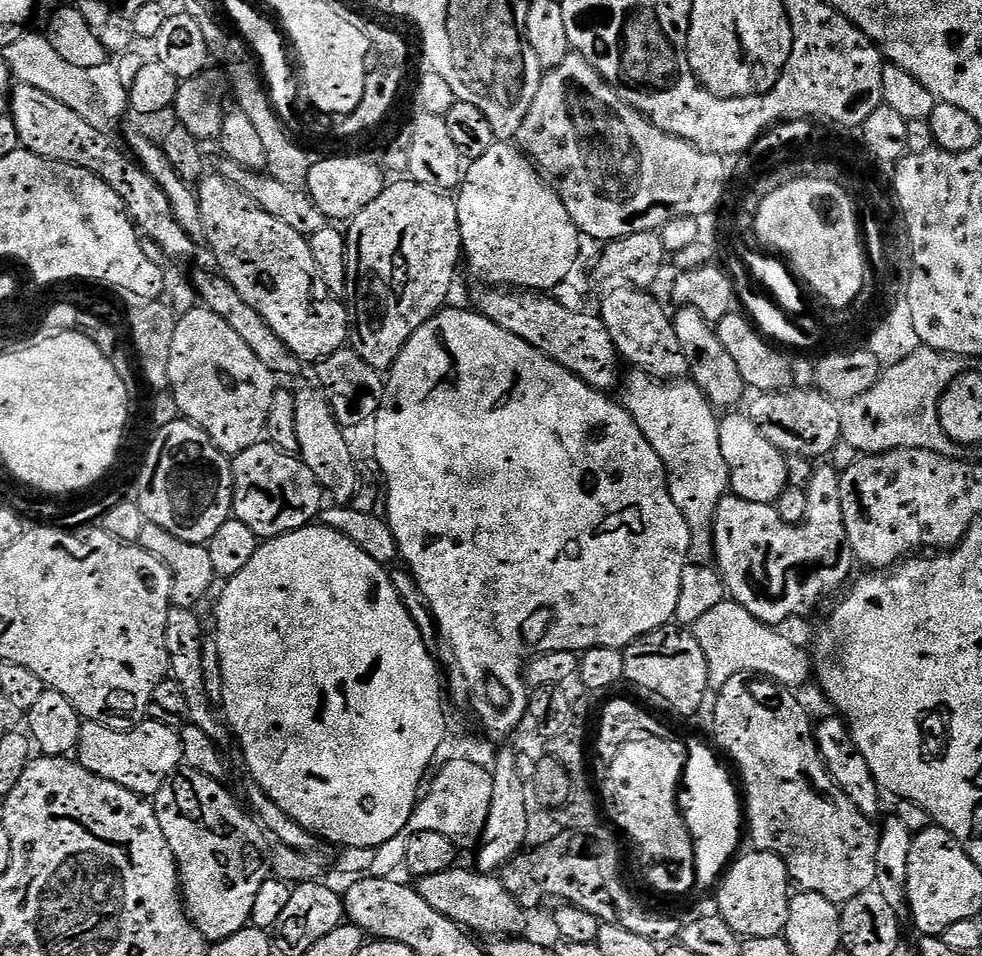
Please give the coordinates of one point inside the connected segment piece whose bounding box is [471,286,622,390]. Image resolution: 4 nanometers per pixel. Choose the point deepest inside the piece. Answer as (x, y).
(580, 342)

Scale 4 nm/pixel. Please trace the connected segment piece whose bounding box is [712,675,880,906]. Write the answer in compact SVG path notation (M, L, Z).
M751 675L735 676L726 682L726 686L718 689L716 700L716 709L712 712L712 728L716 731L716 740L722 747L728 751L728 756L734 763L740 767L740 776L744 779L744 788L742 784L742 792L746 797L746 828L752 831L752 840L755 851L757 852L775 852L778 856L783 856L786 866L788 867L788 875L791 883L795 885L801 892L813 892L814 894L822 894L822 898L826 898L830 902L834 902L838 906L842 906L850 898L858 898L858 894L869 891L875 885L876 871L878 866L878 846L880 838L878 828L869 817L863 816L858 810L858 806L854 806L854 802L850 802L850 798L845 794L843 788L828 775L828 768L824 765L824 759L820 756L820 750L816 745L816 733L814 731L814 720L808 717L806 709L800 705L800 700L795 691L791 688L785 688L782 684L767 678L753 678Z

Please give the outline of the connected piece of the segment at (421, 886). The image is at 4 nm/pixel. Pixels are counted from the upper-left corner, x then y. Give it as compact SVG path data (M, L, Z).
M457 866L442 874L421 876L414 884L416 892L426 898L426 902L430 902L438 914L450 918L469 933L481 932L487 938L523 937L527 933L524 931L528 928L529 913L512 897L510 890L506 890L503 879L496 874L468 868Z

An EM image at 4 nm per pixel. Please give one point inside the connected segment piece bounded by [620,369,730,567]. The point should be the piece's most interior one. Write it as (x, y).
(679, 421)

